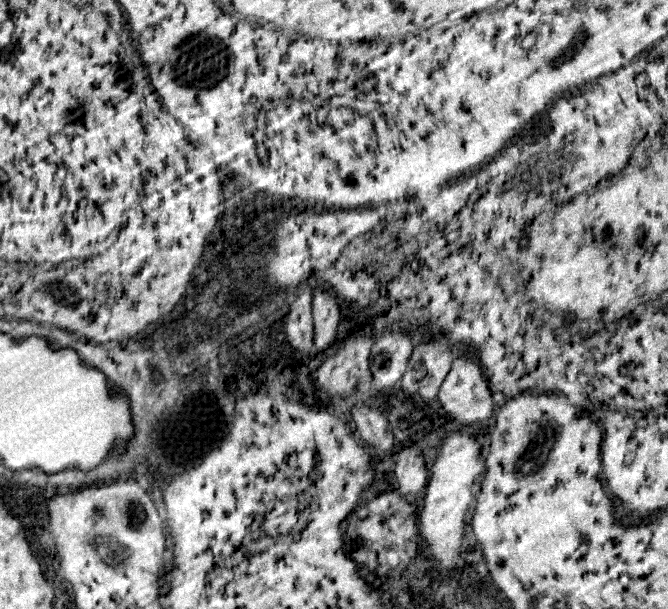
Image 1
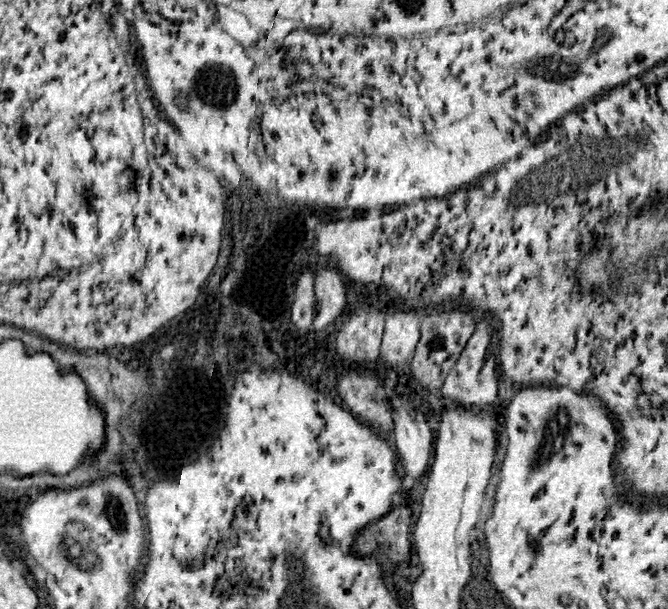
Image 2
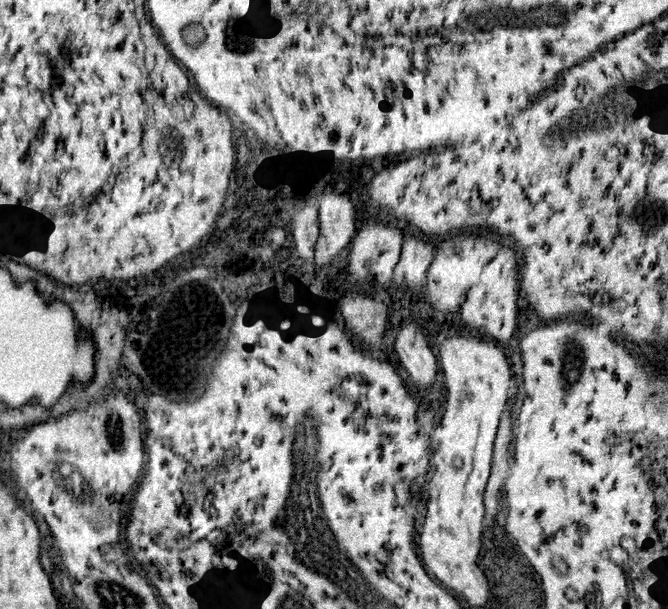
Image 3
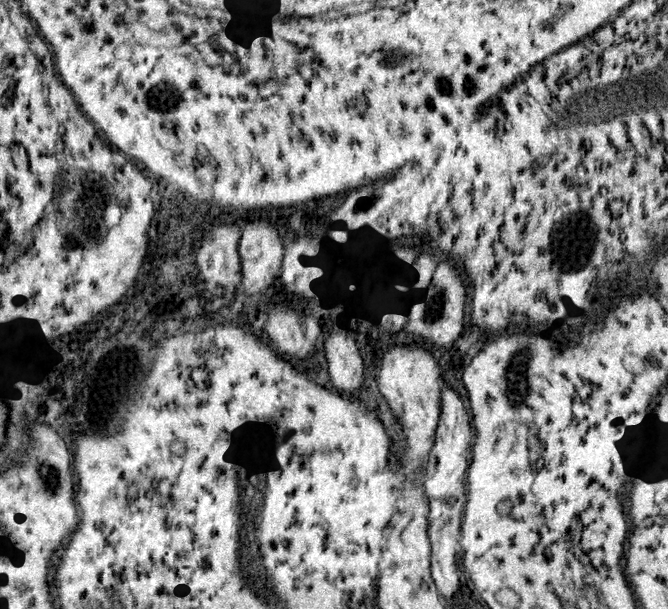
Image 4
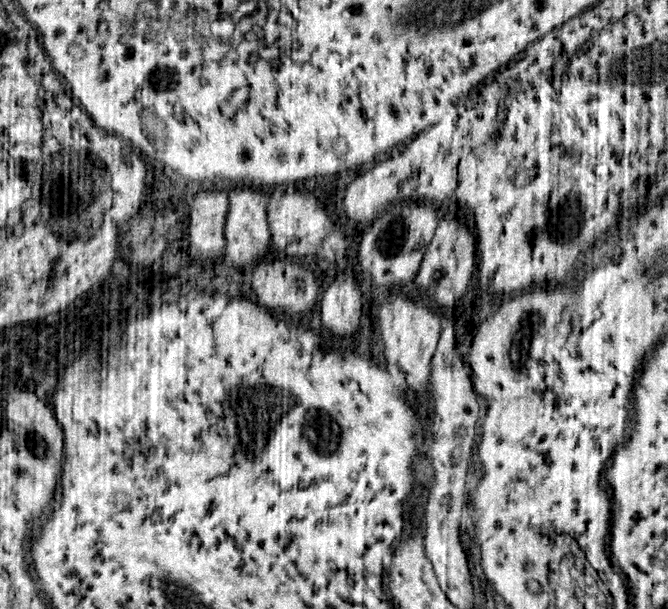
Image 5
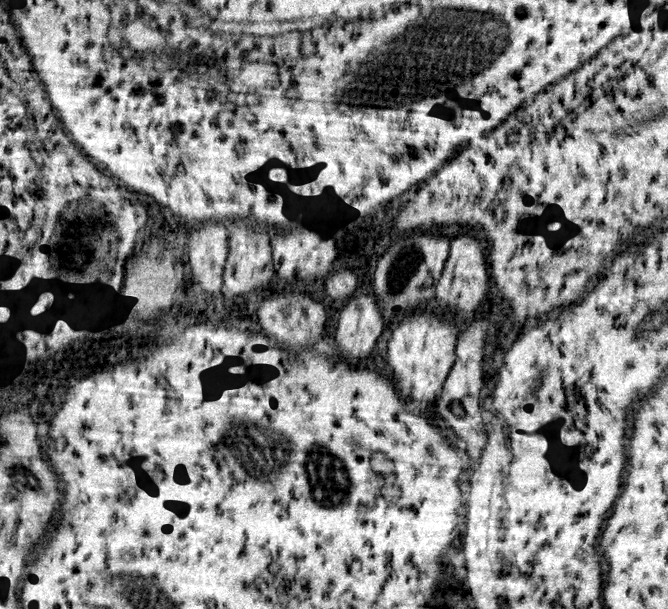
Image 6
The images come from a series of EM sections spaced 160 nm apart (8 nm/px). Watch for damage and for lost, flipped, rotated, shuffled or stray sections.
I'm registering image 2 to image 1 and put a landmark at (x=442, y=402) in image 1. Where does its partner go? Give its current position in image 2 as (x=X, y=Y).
(x=451, y=406)

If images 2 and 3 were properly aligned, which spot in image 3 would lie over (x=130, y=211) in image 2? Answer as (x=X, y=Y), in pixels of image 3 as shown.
(x=147, y=145)

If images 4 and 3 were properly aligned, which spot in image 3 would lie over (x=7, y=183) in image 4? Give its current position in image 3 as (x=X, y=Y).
(x=79, y=117)

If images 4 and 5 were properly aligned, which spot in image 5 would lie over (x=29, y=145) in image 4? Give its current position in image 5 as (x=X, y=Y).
(x=30, y=129)

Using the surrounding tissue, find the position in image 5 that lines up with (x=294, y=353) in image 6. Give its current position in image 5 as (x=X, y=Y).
(x=279, y=304)

